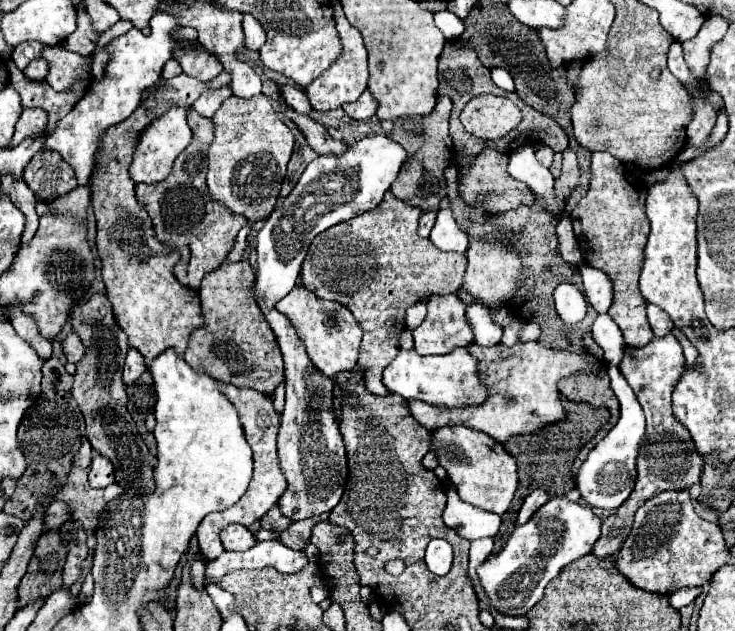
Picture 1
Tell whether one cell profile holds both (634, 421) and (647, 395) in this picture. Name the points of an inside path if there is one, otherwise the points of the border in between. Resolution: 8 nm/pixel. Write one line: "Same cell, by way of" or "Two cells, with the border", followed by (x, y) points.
Two cells, with the border (637, 476), (636, 462), (645, 436), (645, 414), (638, 402), (636, 393), (632, 390), (632, 387), (628, 384), (628, 381), (624, 378), (618, 367)

